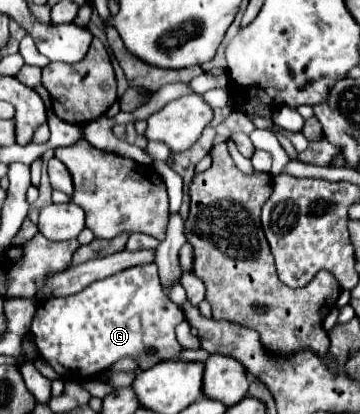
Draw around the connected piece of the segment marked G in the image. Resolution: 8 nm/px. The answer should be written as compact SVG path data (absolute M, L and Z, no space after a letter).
M143 264L121 270L119 274L105 280L97 280L77 294L65 298L49 298L41 302L33 318L33 336L41 358L45 358L59 374L87 372L89 376L97 376L121 358L133 358L135 362L139 362L141 370L147 370L161 360L175 358L179 352L183 352L183 346L175 338L175 326L179 322L181 310L163 294L157 266Z

